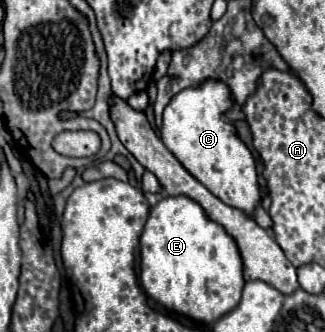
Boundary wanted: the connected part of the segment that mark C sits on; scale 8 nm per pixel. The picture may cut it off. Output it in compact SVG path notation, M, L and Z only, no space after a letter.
M206 79L204 83L196 85L196 87L186 87L184 91L176 93L168 107L162 113L162 129L160 129L160 137L162 143L172 151L172 155L206 187L210 189L218 199L222 199L224 203L246 211L248 215L252 215L254 207L260 203L260 191L258 191L258 173L256 173L256 161L254 155L250 153L250 149L240 141L236 127L232 125L232 121L226 121L226 113L234 107L234 99L232 99L232 89L220 81L220 79Z

